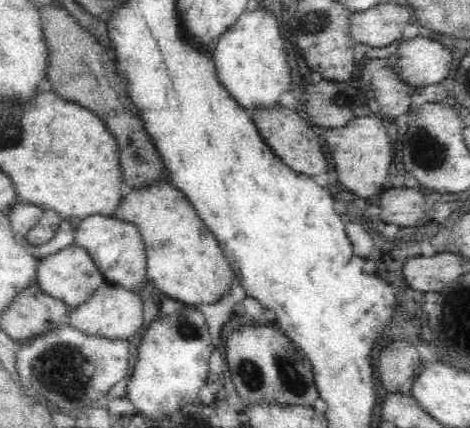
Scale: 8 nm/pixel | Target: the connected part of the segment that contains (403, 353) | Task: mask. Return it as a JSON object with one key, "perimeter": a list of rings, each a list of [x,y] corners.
{"perimeter":[[[402,340],[389,343],[376,357],[382,387],[402,395],[410,395],[414,379],[422,367],[420,352]]]}

